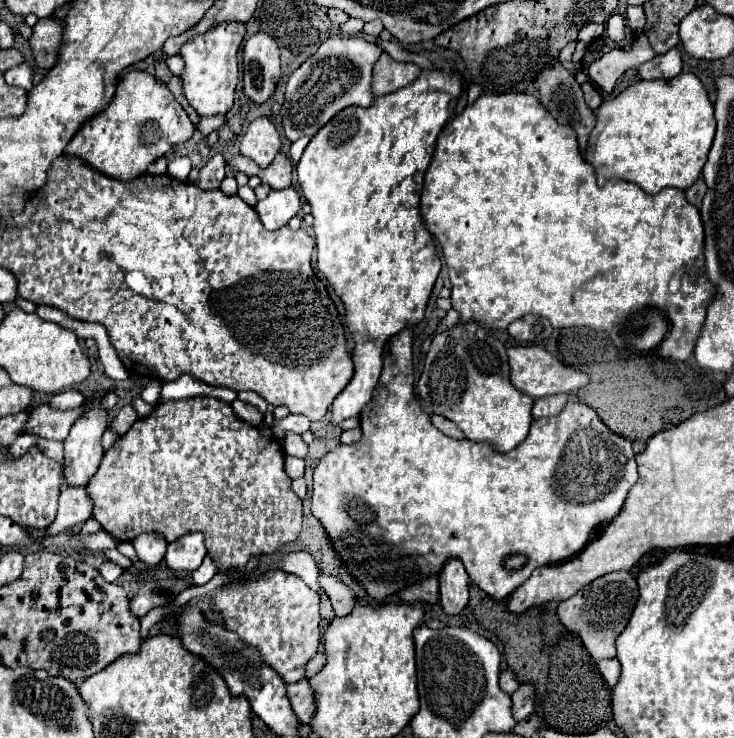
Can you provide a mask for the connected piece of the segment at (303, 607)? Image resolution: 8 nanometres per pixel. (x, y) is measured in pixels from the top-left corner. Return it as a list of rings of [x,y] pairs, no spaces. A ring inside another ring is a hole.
[[[281,570],[263,572],[257,578],[237,580],[217,590],[211,610],[221,616],[223,628],[235,632],[245,646],[259,650],[261,660],[273,668],[285,684],[303,678],[303,666],[317,652],[321,640],[319,596],[297,574]]]

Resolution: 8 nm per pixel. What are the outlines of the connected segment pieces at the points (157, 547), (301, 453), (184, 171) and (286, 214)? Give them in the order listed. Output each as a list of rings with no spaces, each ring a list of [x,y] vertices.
[[[157,532],[139,534],[131,544],[137,552],[137,558],[147,566],[157,566],[163,560],[165,548],[167,548],[167,542]]]
[[[293,432],[286,433],[285,452],[287,455],[305,459],[308,454],[308,445],[303,442],[300,435]]]
[[[175,158],[167,166],[167,174],[173,176],[173,178],[177,178],[177,180],[187,180],[191,168],[193,166],[191,166],[191,160],[189,158]]]
[[[289,186],[285,190],[271,190],[269,196],[257,202],[255,212],[259,214],[261,224],[265,230],[279,230],[283,228],[297,212],[301,210],[301,194]]]

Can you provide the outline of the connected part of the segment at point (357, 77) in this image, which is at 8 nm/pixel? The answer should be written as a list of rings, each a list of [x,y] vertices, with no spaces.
[[[327,38],[315,56],[307,58],[287,80],[285,104],[281,110],[281,126],[285,138],[289,142],[295,142],[301,136],[313,136],[343,108],[371,104],[371,70],[381,54],[381,46],[363,38]]]

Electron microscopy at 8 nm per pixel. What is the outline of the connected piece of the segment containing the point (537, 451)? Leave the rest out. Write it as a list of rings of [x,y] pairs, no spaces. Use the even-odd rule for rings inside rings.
[[[403,328],[399,334],[395,334],[391,338],[391,356],[387,360],[383,360],[383,372],[381,378],[375,386],[375,392],[369,404],[371,408],[363,408],[361,412],[361,430],[363,430],[363,438],[355,444],[341,444],[337,450],[329,452],[325,458],[319,460],[319,464],[315,466],[313,472],[313,516],[323,524],[323,528],[329,532],[331,540],[333,540],[333,548],[341,554],[343,564],[347,564],[349,572],[365,586],[367,594],[373,596],[377,602],[381,602],[385,596],[405,588],[407,584],[413,584],[417,580],[423,580],[431,574],[431,566],[437,566],[437,562],[443,562],[447,558],[459,558],[465,564],[467,574],[471,576],[471,580],[483,590],[487,592],[491,598],[495,600],[503,600],[507,598],[513,590],[517,590],[535,568],[547,566],[547,564],[557,564],[563,560],[569,560],[573,556],[577,556],[589,542],[593,530],[611,524],[621,508],[623,502],[627,498],[627,492],[631,490],[631,486],[637,482],[637,464],[635,464],[635,452],[631,446],[631,440],[625,436],[619,436],[615,432],[611,432],[597,416],[595,410],[591,410],[589,406],[581,404],[581,402],[567,402],[565,408],[557,414],[557,416],[549,416],[549,418],[537,418],[531,424],[531,430],[527,434],[527,438],[513,448],[511,452],[505,454],[497,454],[491,452],[491,448],[483,448],[483,444],[471,444],[469,440],[453,440],[449,436],[445,436],[443,432],[439,432],[431,422],[429,422],[429,414],[423,412],[423,408],[419,406],[415,392],[413,392],[413,364],[411,364],[411,338],[413,338],[413,330],[411,328]]]

